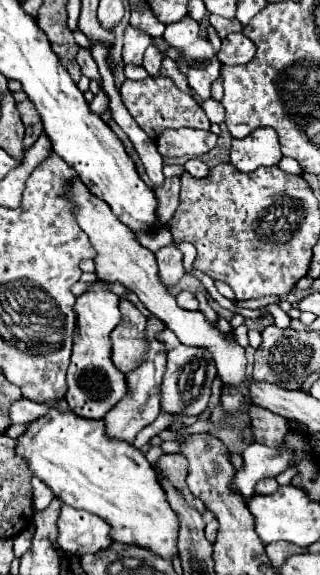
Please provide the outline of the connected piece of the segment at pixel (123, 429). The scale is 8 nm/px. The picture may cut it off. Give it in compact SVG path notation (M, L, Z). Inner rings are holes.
M149 314L147 318L147 328L145 328L145 338L147 338L147 350L143 360L137 364L135 370L131 370L127 374L127 386L129 386L129 396L127 400L121 400L115 408L111 408L111 412L107 412L107 416L103 418L107 424L107 434L119 440L127 440L133 442L135 434L139 430L143 430L145 426L149 426L161 412L161 396L159 396L159 384L163 380L165 374L165 364L167 364L167 348L165 344L157 338L157 334L161 334L165 330L163 320L159 320L155 314Z

